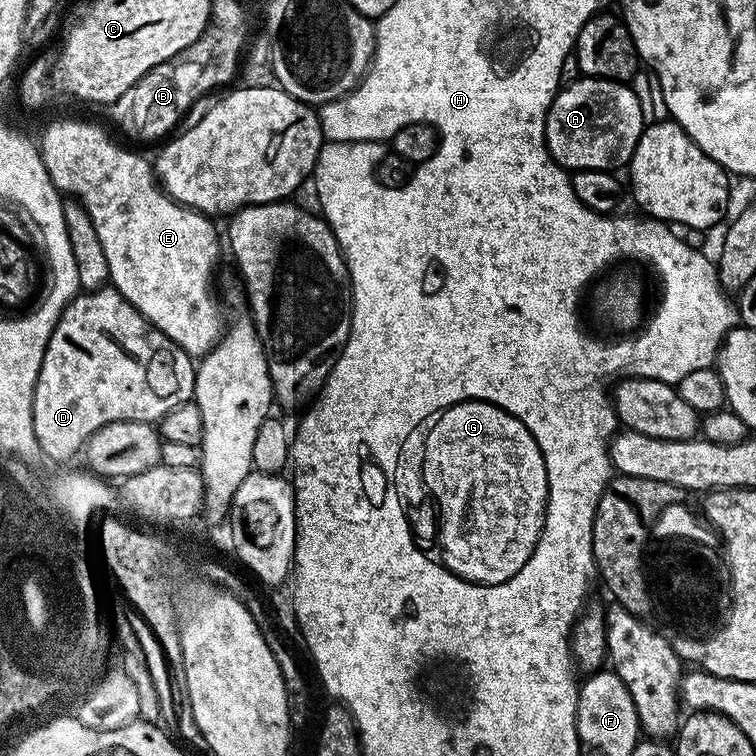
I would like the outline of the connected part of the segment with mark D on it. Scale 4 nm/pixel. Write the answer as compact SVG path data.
M105 286L93 292L81 291L60 315L54 334L42 358L42 370L34 386L32 421L38 446L52 460L72 460L81 455L88 440L108 423L138 422L155 425L174 406L196 395L196 364L162 330L158 330L117 288Z

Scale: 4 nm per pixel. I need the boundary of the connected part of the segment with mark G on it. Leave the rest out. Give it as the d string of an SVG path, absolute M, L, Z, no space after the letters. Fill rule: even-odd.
M491 398L480 400L476 406L460 406L452 412L448 412L442 422L436 426L428 440L428 464L426 464L426 480L434 494L438 496L442 504L442 514L444 514L444 550L446 550L446 560L452 568L458 570L457 577L469 582L469 587L477 589L480 587L492 587L502 589L507 580L512 580L516 576L521 576L526 570L526 562L534 558L536 551L542 543L542 530L548 521L548 512L551 509L550 495L550 470L546 468L546 457L544 447L535 432L525 423L523 418L517 413L511 413L506 406L501 406L498 402L493 402Z

